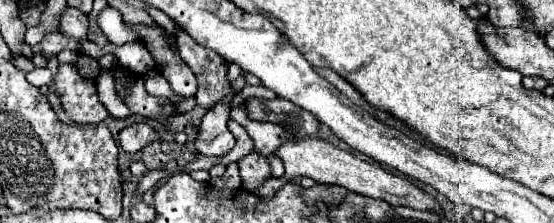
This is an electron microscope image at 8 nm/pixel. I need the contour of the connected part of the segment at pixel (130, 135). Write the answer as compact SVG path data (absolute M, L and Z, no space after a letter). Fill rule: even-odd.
M138 122L138 124L130 124L130 126L126 126L120 134L118 134L118 142L120 142L120 146L126 150L126 152L138 152L138 150L142 150L146 144L150 144L150 142L154 142L156 140L156 134L154 134L154 130L148 126L148 124L144 124L144 122Z

